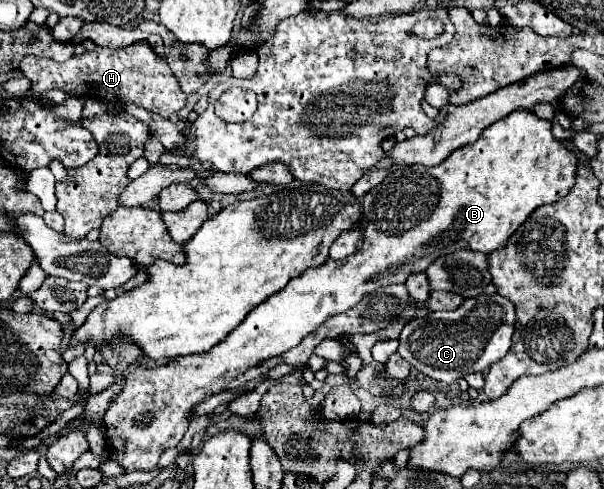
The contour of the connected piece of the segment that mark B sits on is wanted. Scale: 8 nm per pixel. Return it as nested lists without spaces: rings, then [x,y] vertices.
[[[515,111],[515,115],[507,115],[507,119],[491,123],[483,129],[475,143],[453,151],[441,165],[397,165],[383,183],[373,187],[363,197],[361,207],[365,215],[365,239],[359,251],[343,261],[329,259],[317,269],[307,269],[303,275],[299,275],[299,279],[291,279],[291,283],[287,283],[279,295],[273,295],[255,307],[255,311],[251,311],[251,315],[247,315],[247,319],[209,353],[177,357],[163,367],[137,367],[133,373],[129,373],[123,393],[119,399],[115,399],[105,415],[105,439],[113,447],[113,459],[119,461],[127,473],[155,469],[161,453],[169,447],[177,447],[183,439],[189,427],[187,411],[191,411],[195,403],[203,401],[207,395],[219,393],[231,379],[245,373],[249,367],[255,367],[269,357],[283,355],[291,347],[299,345],[303,337],[315,331],[315,327],[325,323],[331,315],[339,315],[355,307],[363,295],[385,285],[405,283],[411,273],[425,271],[435,259],[451,255],[457,249],[481,251],[485,255],[503,249],[507,239],[537,207],[555,203],[571,191],[575,185],[575,171],[575,153],[553,137],[549,121],[539,119],[535,113],[527,115],[527,111]]]

